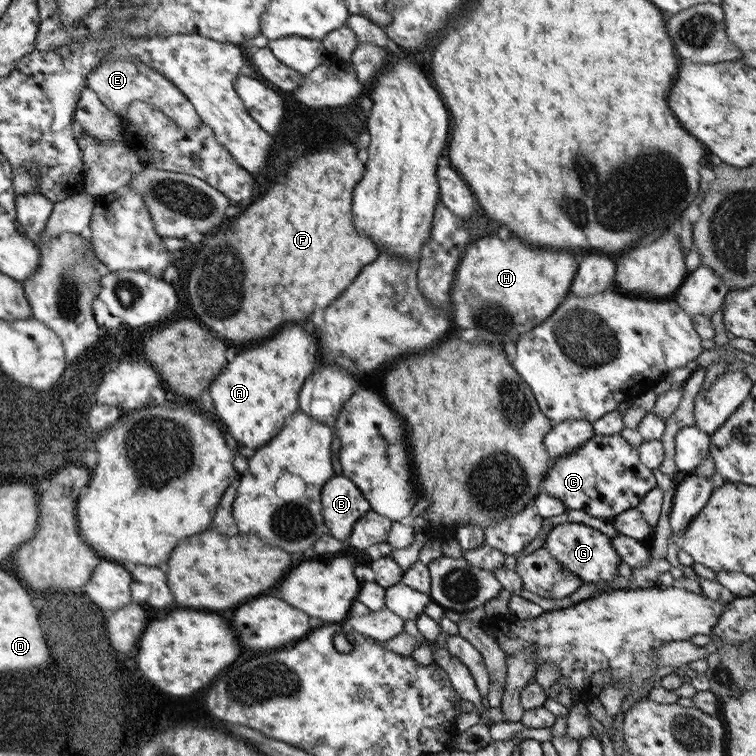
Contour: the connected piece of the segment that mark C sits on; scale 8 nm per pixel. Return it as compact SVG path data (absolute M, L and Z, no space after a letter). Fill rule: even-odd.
M617 433L612 435L594 434L587 439L587 442L574 448L570 453L555 457L544 472L539 490L560 500L567 510L581 510L593 518L611 520L624 510L636 508L637 503L654 486L655 478L651 474L651 470L639 462L636 448L629 445Z

